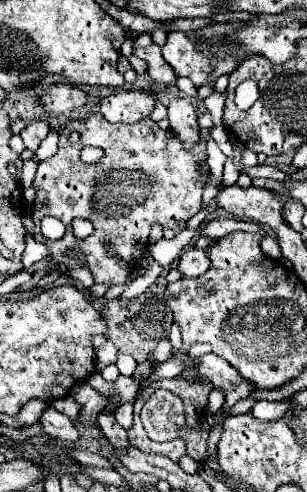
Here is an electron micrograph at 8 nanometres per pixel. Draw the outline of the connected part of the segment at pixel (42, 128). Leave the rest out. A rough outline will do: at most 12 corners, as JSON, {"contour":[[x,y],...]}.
{"contour":[[45,121],[29,125],[21,131],[25,149],[35,153],[49,133]]}

